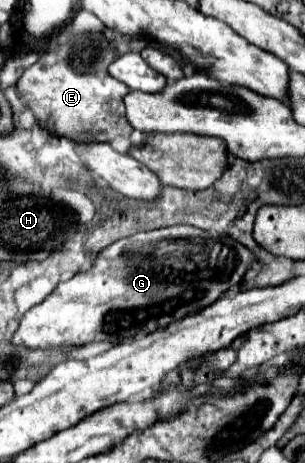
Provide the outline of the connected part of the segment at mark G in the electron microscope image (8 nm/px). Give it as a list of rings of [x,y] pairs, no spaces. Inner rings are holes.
[[[173,225],[135,233],[105,247],[97,255],[91,269],[61,281],[45,301],[31,307],[19,321],[17,345],[27,349],[65,349],[93,341],[123,341],[135,337],[137,333],[147,335],[217,301],[225,289],[241,283],[243,275],[251,267],[251,261],[253,255],[235,239],[215,237],[209,231],[191,225]]]

